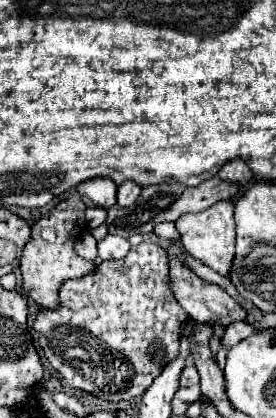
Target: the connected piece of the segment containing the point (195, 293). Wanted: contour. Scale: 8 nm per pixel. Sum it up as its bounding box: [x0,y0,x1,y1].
[169,259,245,325]

